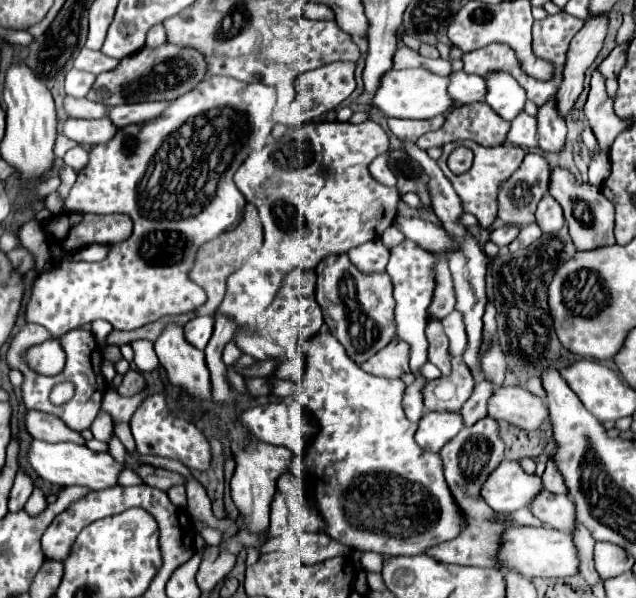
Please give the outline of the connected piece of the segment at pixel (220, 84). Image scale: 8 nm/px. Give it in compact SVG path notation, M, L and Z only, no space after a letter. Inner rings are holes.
M206 77L202 81L202 85L198 89L192 89L190 93L184 93L180 95L176 101L170 103L170 107L154 121L148 121L144 123L142 127L140 125L128 125L128 127L122 127L116 137L108 143L102 143L102 145L96 145L92 151L90 151L90 161L84 169L78 171L78 179L74 183L74 187L70 189L70 195L66 199L66 213L72 213L72 211L82 211L82 213L128 213L134 221L134 233L122 241L122 243L116 243L116 255L114 255L114 245L110 245L110 251L108 255L102 259L102 261L96 261L96 263L52 263L34 283L34 289L32 289L32 297L28 301L28 309L26 309L26 321L30 323L38 323L42 327L46 327L54 339L42 343L42 345L36 345L32 349L28 349L26 353L26 361L30 363L30 367L36 371L36 373L44 373L44 375L58 375L62 369L64 369L64 363L66 363L66 353L62 351L60 343L56 337L72 331L72 329L78 329L86 323L92 323L94 319L106 319L116 331L132 331L132 329L138 329L138 327L144 327L152 321L158 321L160 317L164 315L182 315L182 313L188 313L188 311L194 311L198 309L200 305L204 305L206 301L206 293L202 287L194 285L190 279L188 279L188 269L192 267L192 261L194 261L194 255L196 255L196 249L212 239L212 237L218 237L220 233L232 229L238 219L240 219L240 213L244 211L244 205L246 205L246 199L244 195L238 191L238 187L234 185L232 177L234 177L234 171L244 163L244 159L250 155L252 147L254 147L254 141L256 139L256 131L258 127L268 121L268 117L272 115L272 107L276 103L276 89L274 87L266 87L262 83L240 83L232 77Z

